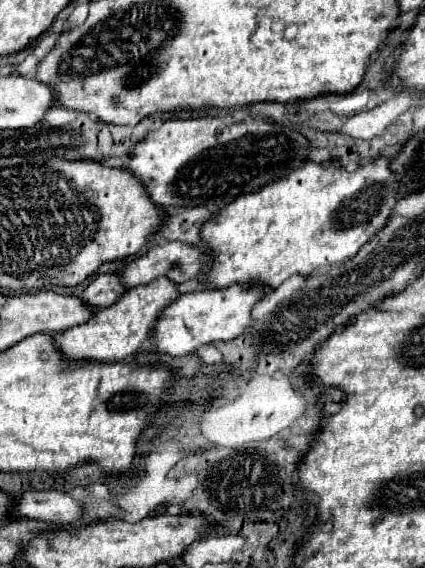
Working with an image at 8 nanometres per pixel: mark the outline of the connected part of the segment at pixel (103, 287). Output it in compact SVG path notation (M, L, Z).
M104 273L90 283L90 287L82 293L82 299L102 309L116 303L126 291L128 287L124 287L124 283L120 281L120 273Z

